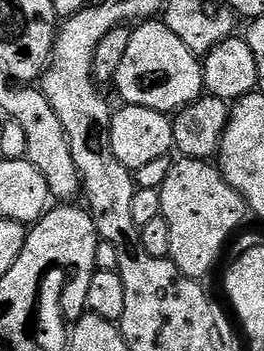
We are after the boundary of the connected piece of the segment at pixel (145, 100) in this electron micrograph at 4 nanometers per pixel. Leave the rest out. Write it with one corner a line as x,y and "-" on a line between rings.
143,22
131,33
113,88
119,91
123,104
136,104
149,110
174,114
204,95
203,66
200,57
191,52
189,46
185,46
185,42
181,42
181,38
177,38
166,24

